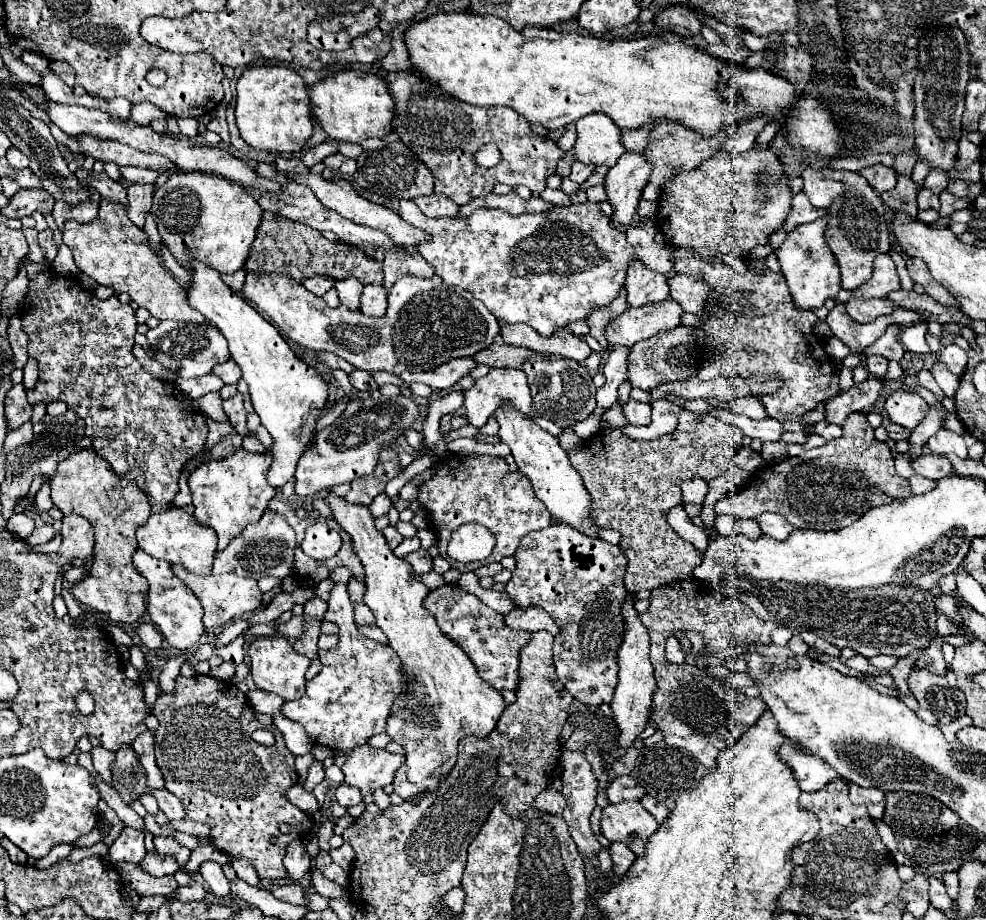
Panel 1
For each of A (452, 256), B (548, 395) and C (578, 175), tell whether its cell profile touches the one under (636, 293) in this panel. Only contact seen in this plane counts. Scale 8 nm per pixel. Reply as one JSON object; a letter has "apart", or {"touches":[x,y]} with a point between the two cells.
{"A":{"touches":[626,272]},"B":"apart","C":"apart"}

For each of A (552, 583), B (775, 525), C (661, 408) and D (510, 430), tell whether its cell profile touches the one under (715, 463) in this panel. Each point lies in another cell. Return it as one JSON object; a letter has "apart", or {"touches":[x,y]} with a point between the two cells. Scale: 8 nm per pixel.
{"A":{"touches":[625,569]},"B":"apart","C":{"touches":[651,439]},"D":{"touches":[585,490]}}

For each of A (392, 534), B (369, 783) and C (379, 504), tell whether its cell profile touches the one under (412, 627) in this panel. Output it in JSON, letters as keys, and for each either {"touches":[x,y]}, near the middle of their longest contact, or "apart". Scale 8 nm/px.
{"A":{"touches":[386,540]},"B":{"touches":[398,768]},"C":{"touches":[370,512]}}

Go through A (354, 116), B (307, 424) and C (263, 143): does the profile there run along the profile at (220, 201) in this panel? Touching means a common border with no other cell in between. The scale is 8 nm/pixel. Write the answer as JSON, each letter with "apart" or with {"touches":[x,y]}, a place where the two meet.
{"A":"apart","B":{"touches":[203,262]},"C":"apart"}

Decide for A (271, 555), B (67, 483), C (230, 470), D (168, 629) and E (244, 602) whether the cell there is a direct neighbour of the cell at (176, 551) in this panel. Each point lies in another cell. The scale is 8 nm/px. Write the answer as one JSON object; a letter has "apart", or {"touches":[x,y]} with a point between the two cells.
{"A":{"touches":[213,562]},"B":{"touches":[138,528]},"C":{"touches":[208,527]},"D":{"touches":[154,556]},"E":{"touches":[189,570]}}

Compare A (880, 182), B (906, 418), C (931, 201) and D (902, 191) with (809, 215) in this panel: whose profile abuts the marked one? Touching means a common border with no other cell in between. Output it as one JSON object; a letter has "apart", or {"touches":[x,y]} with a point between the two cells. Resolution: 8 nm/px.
{"A":"apart","B":"apart","C":"apart","D":"apart"}

